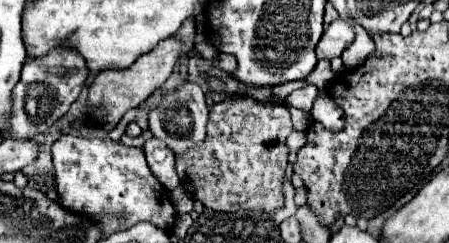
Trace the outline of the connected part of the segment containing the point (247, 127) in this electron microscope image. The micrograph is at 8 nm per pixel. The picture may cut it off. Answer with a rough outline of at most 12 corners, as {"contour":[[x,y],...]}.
{"contour":[[228,99],[180,185],[214,211],[284,207],[286,105]]}

